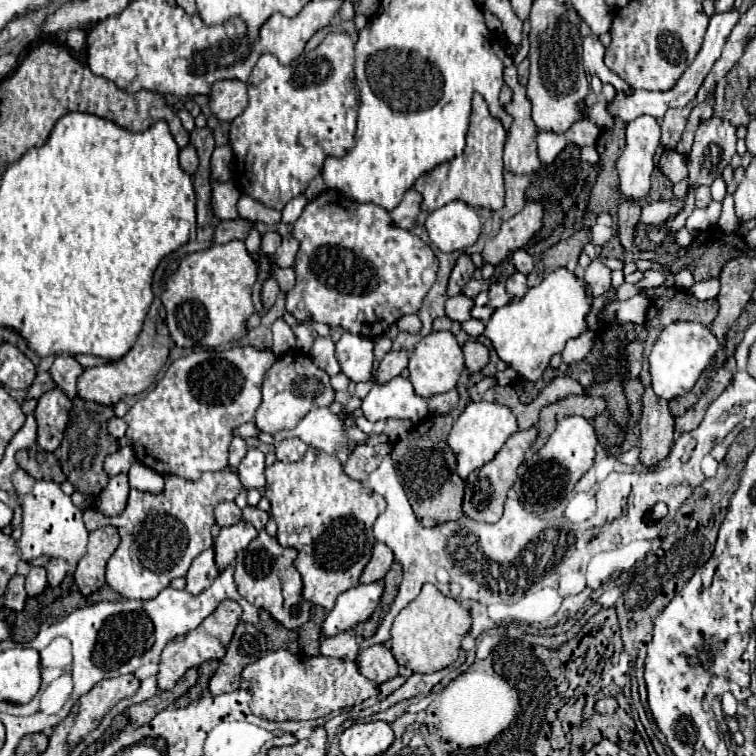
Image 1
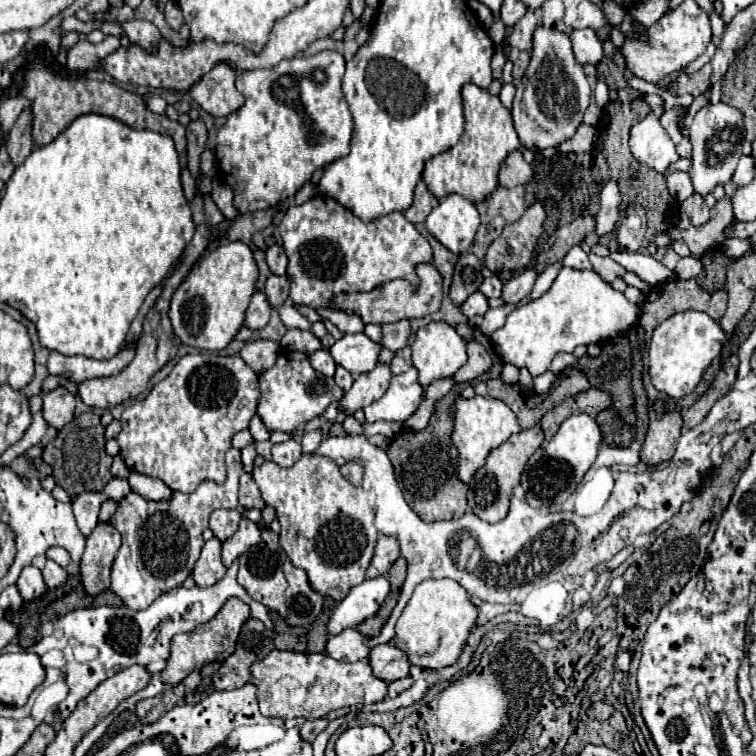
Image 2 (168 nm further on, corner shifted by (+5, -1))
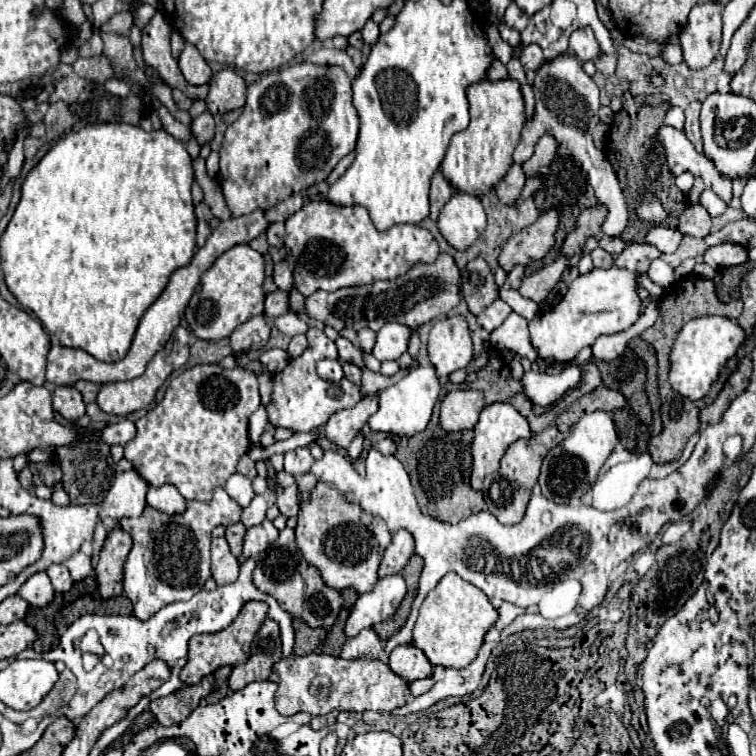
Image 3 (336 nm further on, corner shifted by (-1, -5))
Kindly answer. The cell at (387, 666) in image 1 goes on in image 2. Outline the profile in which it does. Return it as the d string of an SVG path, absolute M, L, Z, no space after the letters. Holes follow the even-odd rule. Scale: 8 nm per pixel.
M385 643L385 645L377 645L371 649L369 655L369 663L373 667L375 677L391 683L395 679L407 677L409 675L409 659L407 655L395 647L395 643Z

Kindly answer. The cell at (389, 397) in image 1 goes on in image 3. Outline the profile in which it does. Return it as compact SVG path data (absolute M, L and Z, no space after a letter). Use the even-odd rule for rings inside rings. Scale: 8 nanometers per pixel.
M417 367L409 371L401 381L397 381L395 385L379 393L379 411L369 417L369 427L373 431L413 437L415 433L427 427L433 413L433 405L437 403L439 391L441 391L441 385L439 385L439 379L435 377L433 367Z

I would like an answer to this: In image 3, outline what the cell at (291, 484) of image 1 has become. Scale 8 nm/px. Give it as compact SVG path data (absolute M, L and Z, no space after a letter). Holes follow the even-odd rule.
M319 481L311 491L309 491L309 501L303 501L299 495L299 515L297 515L297 527L295 527L295 541L299 551L303 553L305 561L321 571L323 583L331 589L343 591L343 589L353 589L359 595L369 593L377 581L377 569L383 557L385 547L391 543L391 533L383 519L377 515L367 513L359 503L347 501L345 495L335 489L329 483Z

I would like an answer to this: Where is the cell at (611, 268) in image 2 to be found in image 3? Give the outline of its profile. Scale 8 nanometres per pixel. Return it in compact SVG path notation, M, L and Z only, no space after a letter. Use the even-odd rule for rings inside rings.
M629 245L617 259L615 259L615 267L621 267L621 269L627 269L627 271L633 271L633 273L639 273L639 283L655 297L659 299L663 295L663 287L655 285L653 281L649 281L647 277L647 269L649 269L649 263L653 259L659 258L661 251L653 245Z

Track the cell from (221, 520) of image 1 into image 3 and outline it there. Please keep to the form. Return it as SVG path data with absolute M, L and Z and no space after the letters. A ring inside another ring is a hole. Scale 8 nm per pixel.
M233 523L233 525L227 525L225 529L225 539L231 547L231 553L235 557L239 557L239 551L241 551L241 545L243 545L243 535L245 535L245 525L243 523Z

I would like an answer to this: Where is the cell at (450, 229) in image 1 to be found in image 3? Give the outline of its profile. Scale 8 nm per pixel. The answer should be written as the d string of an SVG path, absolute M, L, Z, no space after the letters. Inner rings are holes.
M455 193L439 213L437 227L451 247L469 249L487 227L487 217L479 197Z

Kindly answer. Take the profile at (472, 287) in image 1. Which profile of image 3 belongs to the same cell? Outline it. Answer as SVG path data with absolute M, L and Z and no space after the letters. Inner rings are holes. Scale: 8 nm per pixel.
M515 267L509 275L507 275L507 279L505 279L505 283L503 283L503 289L519 289L519 285L521 285L521 279L525 277L523 275L525 273L525 267Z

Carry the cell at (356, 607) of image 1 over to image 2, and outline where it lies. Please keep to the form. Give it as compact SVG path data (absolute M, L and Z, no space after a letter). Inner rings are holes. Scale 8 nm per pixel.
M387 577L365 579L361 585L353 587L351 593L335 607L327 625L329 633L337 635L347 627L357 627L367 617L373 617L387 599L389 589Z

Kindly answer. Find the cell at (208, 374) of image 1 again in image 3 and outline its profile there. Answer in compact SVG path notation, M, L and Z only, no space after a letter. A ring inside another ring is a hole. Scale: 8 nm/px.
M203 363L183 371L179 377L171 379L167 393L161 403L149 409L141 419L137 419L137 435L125 445L125 459L133 463L133 469L149 485L175 485L185 499L209 501L215 487L225 487L229 475L235 473L239 455L249 451L247 423L249 417L261 405L257 377L249 369L223 369L221 365Z

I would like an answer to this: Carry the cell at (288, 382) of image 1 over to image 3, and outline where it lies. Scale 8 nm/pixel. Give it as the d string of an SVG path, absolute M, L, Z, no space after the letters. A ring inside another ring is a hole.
M319 331L319 337L313 333L309 333L307 337L309 337L309 349L303 355L291 359L283 371L273 375L271 405L267 407L269 423L273 427L291 429L293 433L313 431L313 429L325 425L335 411L353 407L361 399L359 387L355 387L347 379L341 379L339 383L331 383L331 381L325 381L317 375L317 371L315 371L317 361L325 359L325 357L337 359L339 357L337 347L331 339L327 339L327 335L323 331Z

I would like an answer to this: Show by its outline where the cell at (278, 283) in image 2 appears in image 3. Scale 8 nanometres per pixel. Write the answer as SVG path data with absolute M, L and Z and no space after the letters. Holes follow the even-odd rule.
M277 289L267 295L267 299L265 299L265 315L267 317L273 319L279 315L285 315L287 311L289 311L289 291Z

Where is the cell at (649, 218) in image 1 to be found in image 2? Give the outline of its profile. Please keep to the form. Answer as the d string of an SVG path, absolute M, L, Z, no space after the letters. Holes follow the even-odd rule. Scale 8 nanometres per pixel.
M709 103L701 111L697 111L691 127L689 137L693 143L693 167L689 171L691 181L695 185L695 193L707 195L717 185L725 185L737 167L737 161L741 157L741 143L743 143L743 115L735 107L729 107L727 103Z

